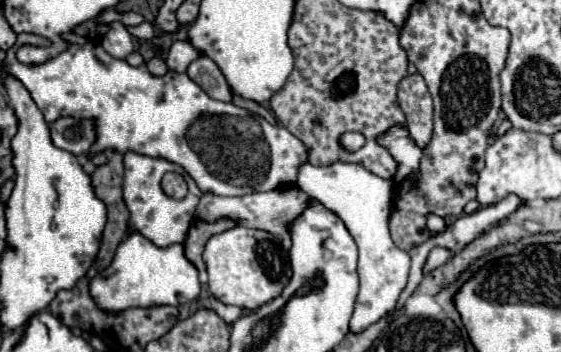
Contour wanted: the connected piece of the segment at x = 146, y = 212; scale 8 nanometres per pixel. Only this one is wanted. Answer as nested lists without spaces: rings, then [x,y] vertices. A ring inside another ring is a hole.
[[[132,151],[124,153],[124,167],[126,167],[124,201],[130,209],[130,221],[134,223],[134,227],[158,247],[168,247],[172,243],[184,243],[186,231],[190,227],[190,221],[194,219],[194,211],[196,211],[200,197],[202,197],[202,191],[198,189],[194,179],[176,163],[170,163],[170,161],[160,159],[160,157],[148,157],[148,155],[132,153]],[[168,171],[176,171],[186,179],[188,195],[184,199],[172,199],[170,195],[166,195],[162,191],[160,181],[164,177],[164,173],[168,173]]]

